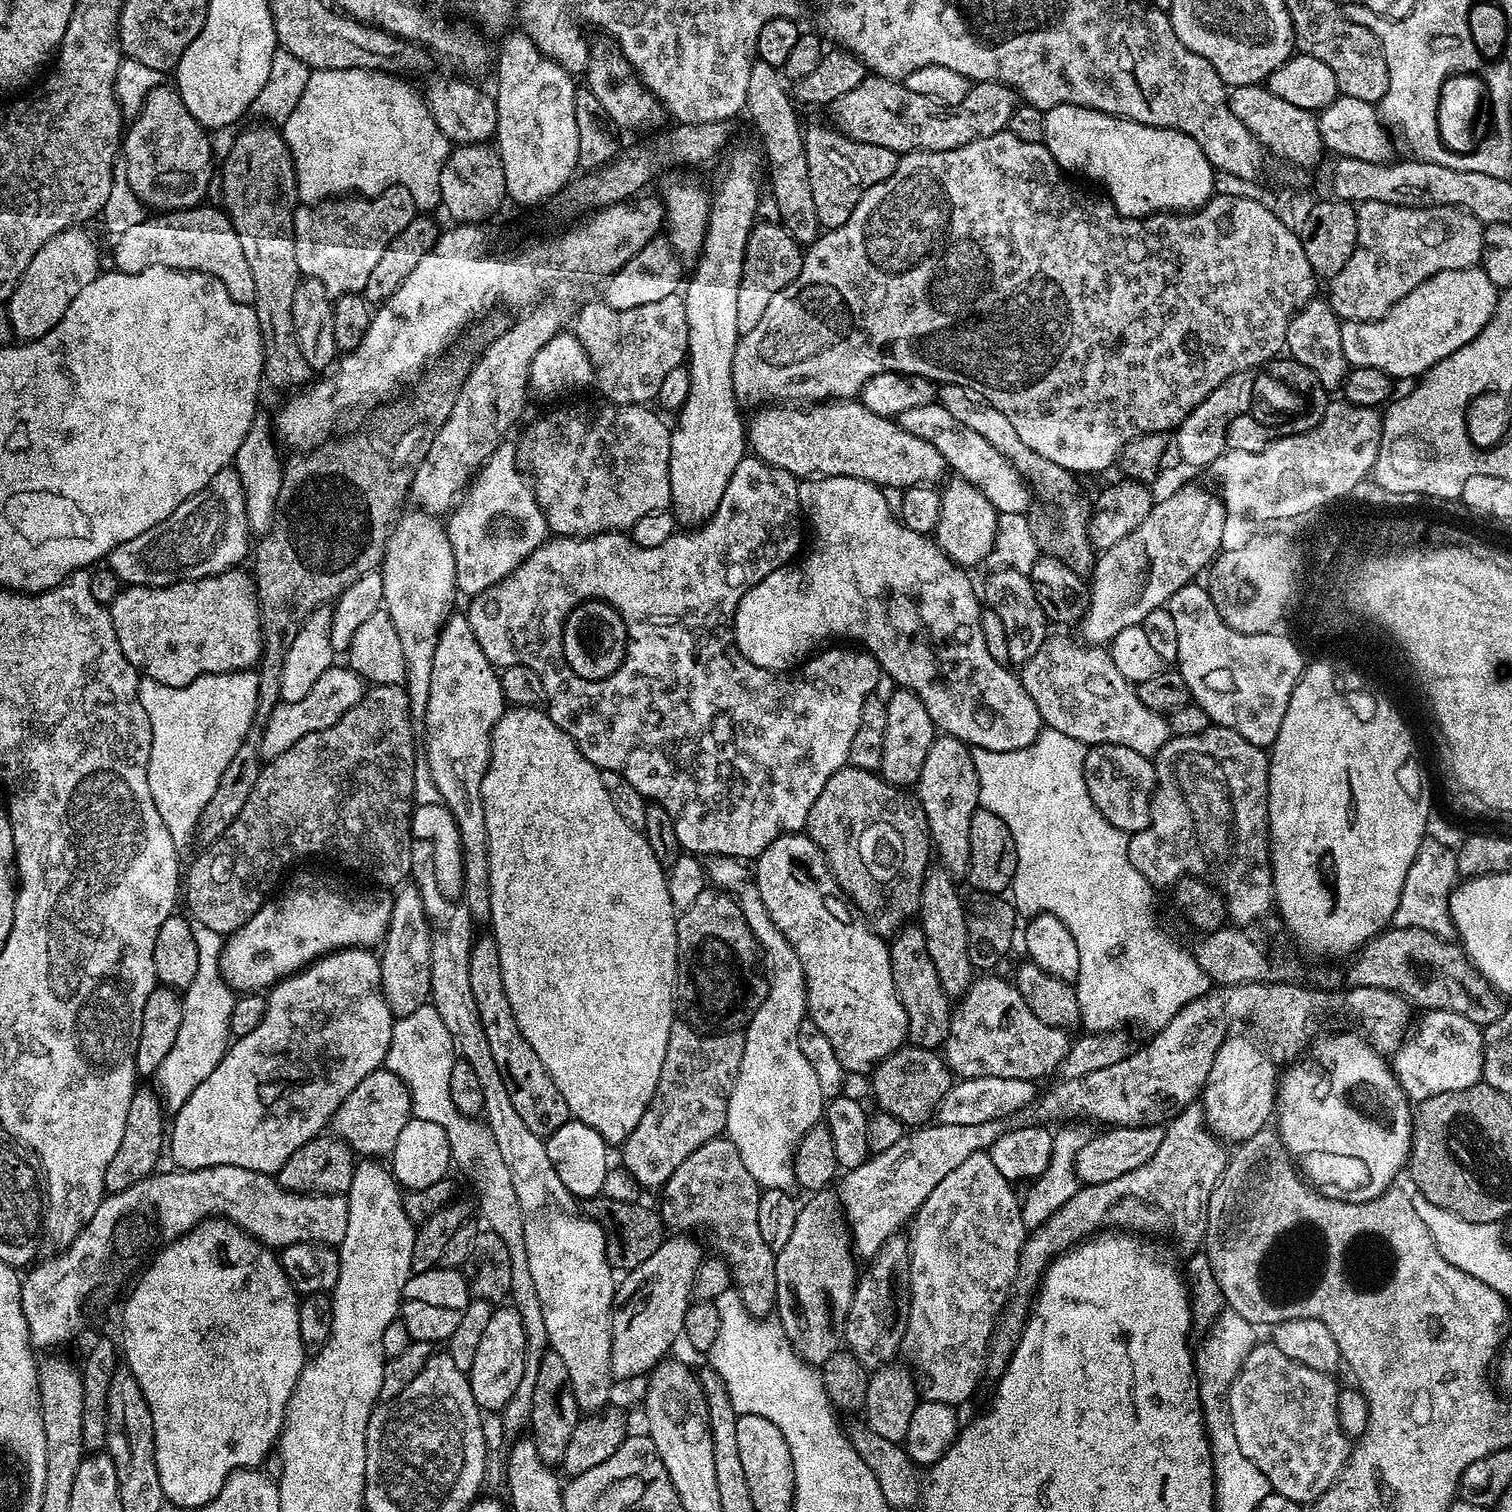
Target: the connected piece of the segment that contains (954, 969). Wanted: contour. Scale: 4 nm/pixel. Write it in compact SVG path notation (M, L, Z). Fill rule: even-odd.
M929 871L924 878L918 913L918 926L924 931L926 950L930 950L930 962L934 962L938 978L942 982L942 990L950 998L963 996L974 979L970 950L966 942L968 914L965 901L960 901L960 892L955 883L957 884L957 881L951 872Z

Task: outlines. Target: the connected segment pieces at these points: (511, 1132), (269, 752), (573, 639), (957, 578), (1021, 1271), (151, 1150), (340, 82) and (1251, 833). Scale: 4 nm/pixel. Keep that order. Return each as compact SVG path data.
M413 836L410 846L410 880L422 898L422 906L426 910L428 929L432 931L430 946L430 986L432 995L430 1003L442 1014L442 1022L446 1030L450 1030L452 1047L459 1059L470 1062L474 1066L474 1074L478 1074L478 1082L482 1085L484 1099L483 1119L488 1129L494 1134L494 1142L498 1142L498 1151L506 1161L510 1170L510 1179L514 1181L514 1190L518 1193L518 1206L522 1206L524 1233L526 1234L526 1258L530 1262L530 1274L534 1277L534 1286L538 1289L538 1299L542 1302L542 1318L546 1321L548 1346L551 1351L562 1358L566 1371L570 1373L570 1386L578 1406L582 1410L599 1410L609 1403L608 1391L614 1385L612 1367L610 1366L610 1342L612 1341L612 1275L614 1269L606 1254L606 1242L602 1230L593 1220L584 1215L581 1205L570 1190L562 1184L558 1173L551 1165L547 1153L545 1137L534 1134L518 1110L514 1110L514 1102L510 1102L510 1094L506 1091L506 1082L502 1082L502 1074L498 1070L498 1062L494 1062L494 1054L490 1054L490 1042L486 1042L486 1030L482 1030L482 1018L478 1014L478 1002L474 1002L474 993L470 990L470 950L474 943L472 927L474 921L468 912L467 904L459 899L451 900L438 890L437 877L434 871L434 847L427 838Z
M350 667L328 668L326 674L322 674L322 678L318 678L318 682L314 682L314 686L310 690L310 694L306 694L306 698L298 698L298 702L289 704L281 702L276 705L264 727L260 743L261 757L265 761L278 758L278 754L286 754L286 750L290 750L290 746L294 746L294 742L298 742L298 738L306 738L306 734L314 734L334 726L334 722L338 722L338 718L342 718L342 714L346 714L346 710L350 710L363 698L365 691L365 681L357 676Z
M587 600L566 618L564 623L564 660L574 674L587 680L605 680L624 660L628 635L622 618L602 600Z
M820 476L819 478L801 479L799 485L798 498L801 513L806 517L807 523L808 520L812 523L812 549L809 550L808 557L801 564L792 562L774 570L769 576L762 578L762 582L758 582L758 586L751 588L740 599L734 621L734 631L736 645L744 657L750 662L754 662L754 666L759 668L768 668L772 672L786 672L803 665L804 661L809 659L817 649L829 642L855 642L871 652L874 659L880 663L883 675L895 680L901 689L913 692L920 699L922 706L926 706L926 714L930 714L933 724L943 735L958 738L972 748L985 748L995 752L1022 750L1026 746L1030 746L1030 742L1034 742L1034 738L1038 736L1042 727L1038 706L1034 706L1034 698L1030 698L1030 694L1026 694L1019 675L1011 667L999 664L990 656L986 648L986 640L983 638L982 600L978 595L977 585L975 588L971 578L964 573L967 571L961 565L954 563L931 535L923 536L900 523L890 507L887 506L881 489L870 481L856 477Z
M1203 1103L1186 1106L1182 1114L1168 1121L1164 1128L1162 1146L1158 1146L1150 1162L1142 1162L1138 1170L1110 1178L1110 1182L1077 1187L1076 1193L1061 1208L1055 1209L1051 1213L1053 1216L1045 1224L1038 1225L1033 1232L1031 1229L1020 1248L1014 1295L1000 1313L992 1339L988 1342L987 1375L1000 1377L1012 1361L1016 1343L1024 1333L1026 1317L1030 1311L1029 1297L1037 1291L1049 1264L1057 1256L1077 1247L1085 1238L1101 1230L1127 1230L1132 1234L1145 1232L1148 1236L1165 1236L1166 1239L1181 1244L1186 1253L1195 1253L1204 1242L1210 1194L1214 1194L1214 1186L1222 1178L1230 1159L1223 1147L1225 1145L1208 1131L1208 1125L1204 1123Z
M137 1087L126 1114L126 1130L122 1130L122 1143L118 1145L118 1154L114 1154L110 1166L106 1168L105 1189L108 1192L121 1192L134 1186L139 1180L153 1175L156 1163L160 1160L160 1151L166 1148L166 1104L161 1093L155 1087Z
M318 68L310 72L302 98L299 99L293 113L282 125L282 135L288 152L292 156L292 168L296 172L296 194L305 205L335 197L337 194L359 194L361 197L368 198L383 189L391 188L394 184L400 184L406 190L410 190L410 194L416 200L417 209L428 210L424 208L439 209L441 207L440 179L442 178L442 166L450 151L450 142L444 137L442 130L438 130L438 122L434 122L427 99L421 93L419 96L408 84L411 83L407 79L394 76L391 72L375 72L365 68L351 68L350 70Z
M1209 726L1198 734L1169 738L1154 757L1156 790L1148 823L1128 837L1128 857L1134 870L1157 889L1185 878L1211 884L1223 896L1233 925L1250 924L1269 915L1274 893L1268 838L1268 758L1265 749L1246 742L1242 734L1229 728Z

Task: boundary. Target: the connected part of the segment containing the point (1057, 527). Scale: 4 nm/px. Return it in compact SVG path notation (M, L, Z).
M957 384L939 385L938 403L950 411L958 422L986 438L994 446L994 450L1010 461L1016 473L1024 479L1030 493L1026 515L1039 551L1043 555L1058 558L1058 562L1066 562L1070 570L1087 577L1096 566L1098 552L1089 536L1089 521L1094 508L1090 500L1088 502L1084 497L1084 492L1076 481L1079 479L1062 466L1043 458L1036 450L1031 450L1000 410L995 410L986 401L973 396L966 388Z

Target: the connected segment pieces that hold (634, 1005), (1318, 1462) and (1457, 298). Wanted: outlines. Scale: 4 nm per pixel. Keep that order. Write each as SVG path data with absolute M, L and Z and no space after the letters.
M509 707L504 715L500 717L500 721L492 727L492 749L488 759L488 769L482 778L482 790L480 793L482 794L484 813L486 814L488 857L490 858L490 886L488 887L490 890L490 910L492 911L492 919L490 921L490 927L492 928L490 928L490 932L496 938L498 958L502 966L502 982L506 986L506 998L510 998L510 1006L512 1007L514 1018L518 1022L518 1030L522 1030L526 1042L530 1042L530 1046L534 1046L534 1054L538 1054L538 1058L542 1058L542 1066L546 1066L546 1070L550 1074L550 1078L554 1078L562 1098L566 1098L566 1106L569 1113L577 1121L585 1123L586 1126L596 1130L608 1146L614 1146L614 1144L616 1146L623 1145L624 1139L631 1134L634 1126L638 1126L638 1122L642 1122L642 1114L646 1114L646 1106L650 1102L650 1098L654 1098L654 1090L658 1086L658 1074L662 1074L662 1058L666 1058L666 1042L670 1042L670 1030L674 1023L672 1007L677 1007L678 1004L676 994L676 918L678 911L671 904L670 893L667 889L668 877L666 869L663 864L658 862L654 850L650 850L650 842L645 838L644 833L632 829L627 824L626 819L622 818L622 815L615 808L607 787L603 785L601 769L595 768L578 750L576 743L548 717L547 711L541 710L539 707Z
M1260 1342L1250 1350L1228 1392L1234 1438L1238 1438L1242 1454L1246 1454L1246 1458L1250 1458L1250 1462L1266 1474L1272 1492L1282 1494L1301 1506L1318 1499L1348 1462L1350 1440L1340 1429L1336 1413L1338 1384L1332 1379L1327 1372L1310 1370L1310 1366L1302 1366L1286 1358L1286 1354L1282 1354L1282 1350L1275 1348L1271 1342Z
M1483 267L1463 268L1462 270L1442 270L1426 282L1422 282L1406 298L1402 298L1380 320L1345 320L1342 330L1342 354L1346 354L1352 368L1373 368L1382 370L1393 378L1413 376L1419 378L1429 372L1438 362L1442 362L1454 350L1470 343L1482 329L1491 322L1496 313L1498 289L1484 273Z

